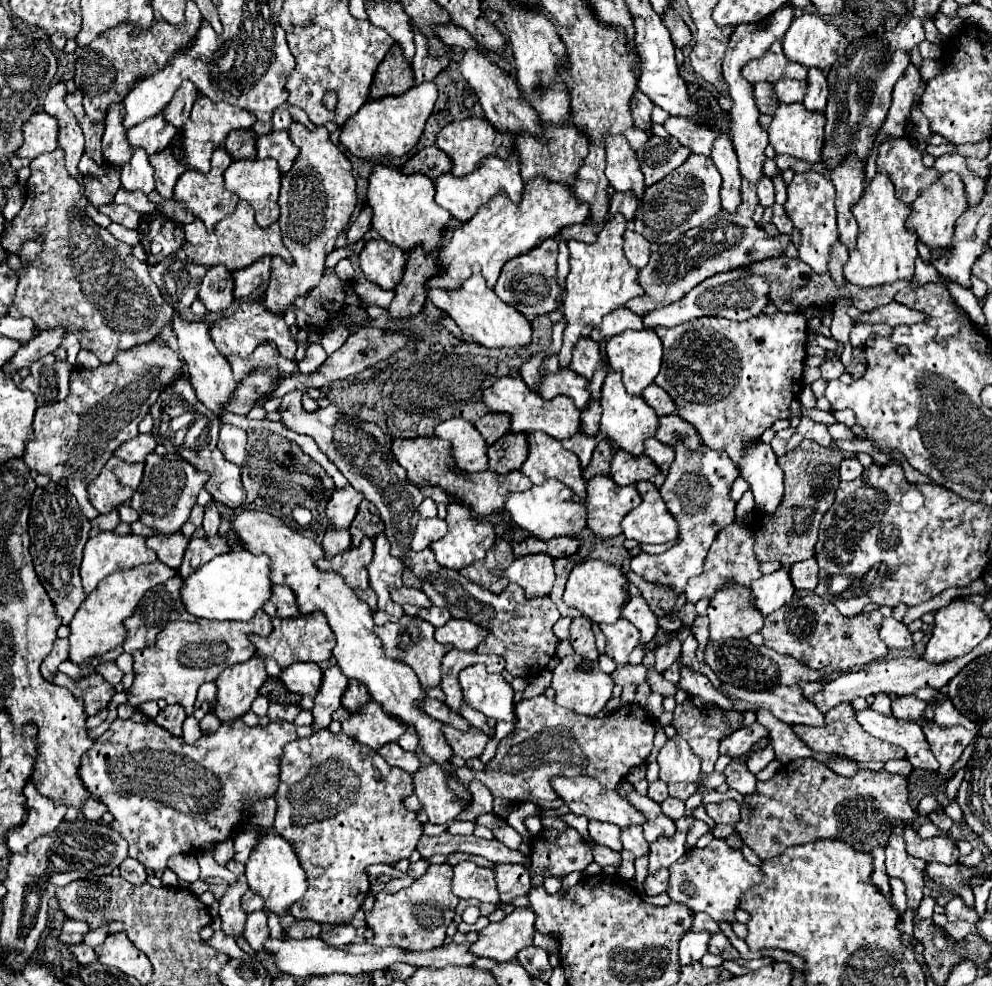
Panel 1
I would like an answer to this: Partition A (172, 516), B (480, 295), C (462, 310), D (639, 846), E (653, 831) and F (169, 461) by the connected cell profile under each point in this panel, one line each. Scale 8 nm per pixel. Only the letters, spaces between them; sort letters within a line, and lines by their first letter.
A F
B C
D
E

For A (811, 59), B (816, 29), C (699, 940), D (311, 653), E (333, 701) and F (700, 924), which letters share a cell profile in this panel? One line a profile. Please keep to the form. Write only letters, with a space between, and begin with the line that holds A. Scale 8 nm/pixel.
A B
C
D
E
F

